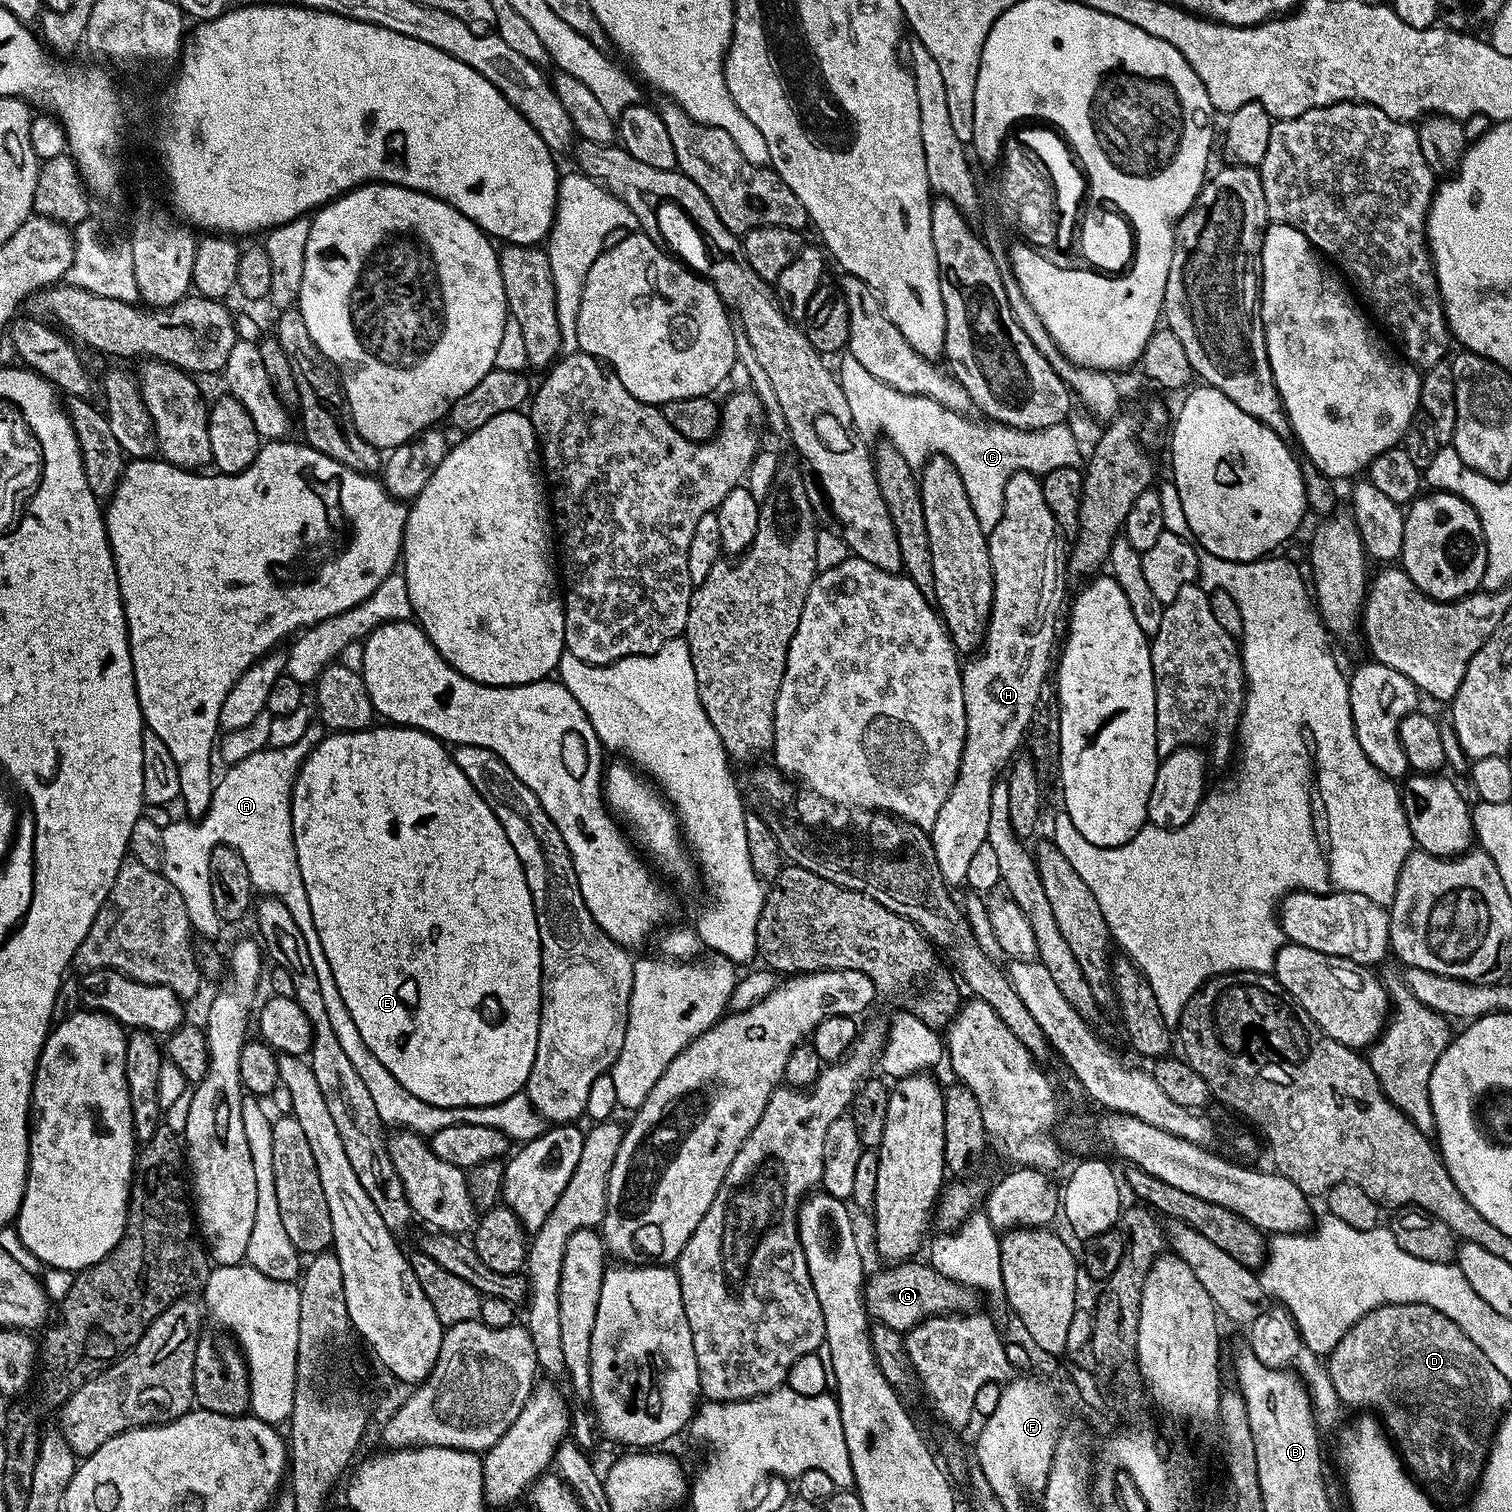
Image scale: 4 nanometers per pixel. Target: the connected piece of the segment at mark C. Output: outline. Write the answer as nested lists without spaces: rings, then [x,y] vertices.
[[[849,352],[841,360],[838,379],[860,436],[869,437],[873,428],[882,430],[887,435],[887,441],[895,445],[914,470],[924,467],[934,456],[945,456],[954,462],[955,468],[962,475],[971,505],[978,514],[978,522],[982,522],[984,532],[991,534],[998,522],[1002,522],[1005,490],[1012,476],[1026,472],[1043,478],[1056,469],[1081,465],[1080,444],[1071,425],[1059,424],[1038,432],[1018,431],[995,422],[983,422],[978,426],[961,413],[946,410],[933,399],[902,394],[878,382]]]

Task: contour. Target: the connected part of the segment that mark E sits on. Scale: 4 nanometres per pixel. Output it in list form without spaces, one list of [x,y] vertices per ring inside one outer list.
[[[373,726],[365,732],[337,732],[317,744],[316,749],[308,756],[300,768],[300,775],[296,777],[296,784],[292,787],[292,833],[294,846],[298,854],[298,866],[302,870],[302,882],[306,882],[306,894],[310,898],[310,914],[314,914],[314,930],[318,930],[318,938],[322,938],[322,950],[326,950],[326,962],[330,962],[330,970],[334,970],[334,982],[338,982],[338,990],[346,1007],[350,1009],[350,1018],[354,1018],[358,1031],[370,1051],[414,1098],[422,1098],[422,1102],[430,1102],[430,1106],[439,1108],[486,1108],[506,1102],[515,1095],[523,1093],[528,1086],[528,1079],[534,1070],[534,1062],[538,1054],[538,1038],[540,1037],[540,1011],[542,1010],[542,942],[538,930],[538,914],[534,906],[534,898],[530,894],[530,882],[526,882],[526,870],[514,854],[514,846],[510,846],[510,838],[506,838],[506,830],[502,830],[502,822],[494,818],[494,810],[486,806],[482,794],[474,790],[470,778],[458,770],[453,753],[446,747],[444,741],[437,740],[429,732],[419,732],[417,728],[401,728],[399,726]]]

